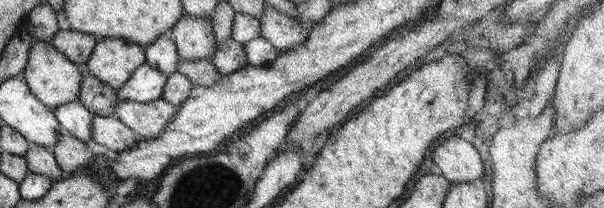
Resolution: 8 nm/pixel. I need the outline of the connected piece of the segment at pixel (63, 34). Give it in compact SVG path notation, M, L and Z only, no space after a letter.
M59 30L50 43L69 58L69 61L83 66L89 59L98 40L94 35L88 33Z

